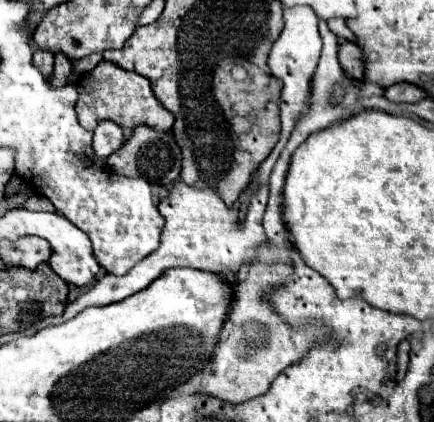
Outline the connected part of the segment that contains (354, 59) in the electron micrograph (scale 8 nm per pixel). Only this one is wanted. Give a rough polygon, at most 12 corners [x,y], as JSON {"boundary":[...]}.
{"boundary":[[342,42],[338,62],[346,76],[362,80],[362,52]]}

